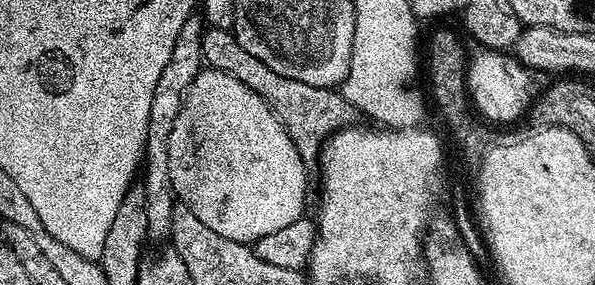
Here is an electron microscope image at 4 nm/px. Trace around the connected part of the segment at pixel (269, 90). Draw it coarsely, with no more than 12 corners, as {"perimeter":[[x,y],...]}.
{"perimeter":[[206,27],[207,68],[274,110],[307,165],[355,122],[341,90],[283,77],[233,30]]}

